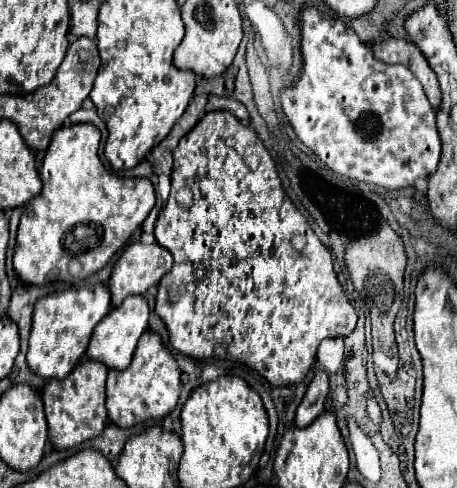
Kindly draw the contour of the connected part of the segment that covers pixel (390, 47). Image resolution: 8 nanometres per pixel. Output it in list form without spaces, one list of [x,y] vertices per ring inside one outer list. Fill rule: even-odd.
[[[387,38],[381,42],[373,42],[371,44],[373,54],[387,62],[387,64],[409,64],[409,70],[417,76],[417,80],[423,84],[425,96],[429,98],[431,106],[437,108],[441,104],[441,94],[439,94],[439,84],[437,84],[437,76],[435,72],[429,68],[425,56],[421,54],[421,50],[409,42],[409,40],[399,40],[399,38]]]

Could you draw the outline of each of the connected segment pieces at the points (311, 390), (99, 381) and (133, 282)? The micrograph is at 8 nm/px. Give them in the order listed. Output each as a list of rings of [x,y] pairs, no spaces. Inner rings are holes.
[[[319,370],[319,372],[315,372],[315,378],[311,380],[311,384],[309,384],[299,408],[297,408],[297,416],[295,416],[297,428],[309,426],[325,410],[327,392],[329,392],[327,372]]]
[[[83,360],[65,380],[49,380],[43,388],[45,418],[49,424],[49,442],[55,450],[77,446],[99,436],[107,424],[105,410],[105,378],[107,368],[95,360]]]
[[[141,242],[129,244],[113,266],[109,278],[111,304],[121,304],[127,296],[145,294],[151,286],[159,284],[161,276],[173,266],[171,254],[159,244],[145,246]]]

